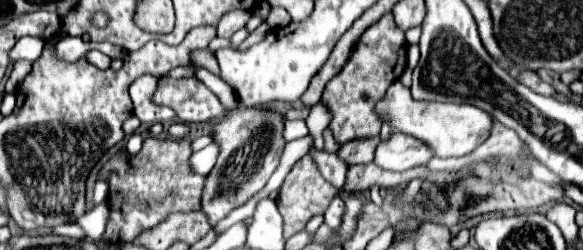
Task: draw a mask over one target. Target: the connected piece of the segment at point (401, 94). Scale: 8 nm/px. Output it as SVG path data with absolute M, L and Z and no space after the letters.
M393 82L387 90L385 102L377 104L379 116L393 126L397 132L411 134L429 148L433 148L435 156L439 158L451 158L451 156L467 156L471 154L477 146L481 146L493 128L493 116L489 116L481 108L473 108L471 104L425 104L417 102L409 96L409 88L405 88L401 82Z

